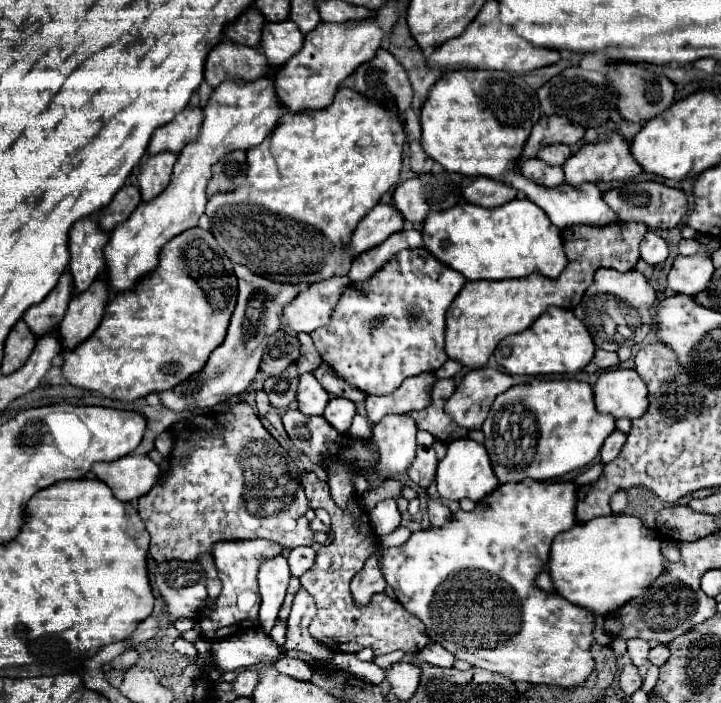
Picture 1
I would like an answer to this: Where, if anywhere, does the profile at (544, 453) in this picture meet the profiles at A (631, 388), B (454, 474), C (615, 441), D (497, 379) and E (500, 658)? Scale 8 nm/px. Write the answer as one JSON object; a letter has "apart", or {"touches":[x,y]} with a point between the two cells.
{"A":{"touches":[595,407]},"B":{"touches":[490,463]},"C":{"touches":[602,444]},"D":{"touches":[493,401]},"E":{"touches":[529,478]}}

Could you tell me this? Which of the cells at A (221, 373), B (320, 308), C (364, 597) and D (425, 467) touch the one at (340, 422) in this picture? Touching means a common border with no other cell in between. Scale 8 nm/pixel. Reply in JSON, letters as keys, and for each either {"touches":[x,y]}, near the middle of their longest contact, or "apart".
{"A":"apart","B":"apart","C":"apart","D":"apart"}

